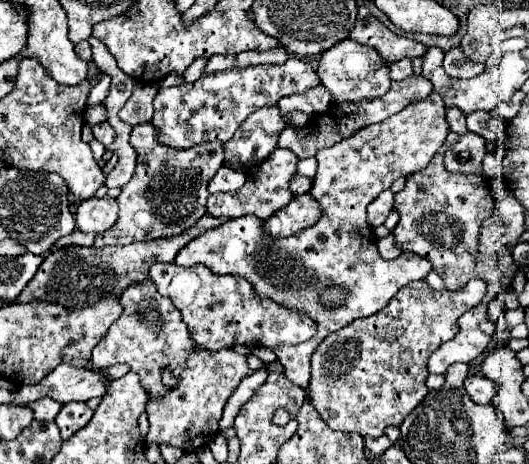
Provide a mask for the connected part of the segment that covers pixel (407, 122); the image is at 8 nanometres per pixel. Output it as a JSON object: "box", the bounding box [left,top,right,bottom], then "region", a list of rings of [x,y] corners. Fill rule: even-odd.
{"box":[175,92,449,388],"region":[[[431,92],[427,100],[417,100],[417,104],[409,104],[409,108],[403,108],[389,120],[365,126],[353,132],[353,136],[317,152],[315,158],[319,168],[311,188],[311,196],[323,208],[323,216],[317,224],[289,238],[269,238],[263,232],[263,220],[257,216],[231,218],[181,248],[175,264],[205,264],[217,274],[245,276],[259,296],[309,312],[317,322],[317,334],[303,344],[279,346],[275,350],[277,360],[285,366],[287,378],[293,384],[307,388],[311,354],[329,332],[335,332],[357,318],[379,312],[405,284],[423,280],[431,272],[433,266],[429,260],[411,252],[401,252],[393,260],[381,258],[373,230],[365,220],[365,208],[399,176],[423,170],[441,148],[447,134],[449,126],[445,122],[445,104],[437,92]],[[327,282],[339,282],[349,290],[343,308],[327,310],[319,304],[317,296]]]}

